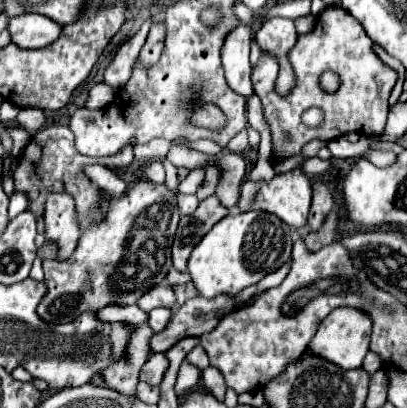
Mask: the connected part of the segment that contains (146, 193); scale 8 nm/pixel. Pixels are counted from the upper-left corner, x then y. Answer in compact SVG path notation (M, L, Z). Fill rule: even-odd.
M139 181L133 189L129 189L121 199L113 199L109 203L109 215L101 227L87 227L77 243L75 253L67 261L43 259L45 285L47 293L37 307L37 315L47 323L69 323L77 319L81 313L97 313L107 305L135 305L141 295L159 285L167 271L171 269L171 243L179 223L179 211L175 205L175 197L167 191L165 185L157 185L151 181Z

